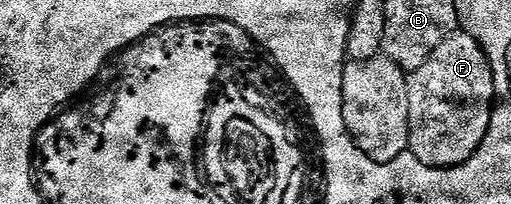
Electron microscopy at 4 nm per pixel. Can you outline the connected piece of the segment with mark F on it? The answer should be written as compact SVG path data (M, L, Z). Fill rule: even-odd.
M464 32L449 34L420 68L409 71L409 153L441 170L467 162L480 148L494 111L494 73L484 48Z

